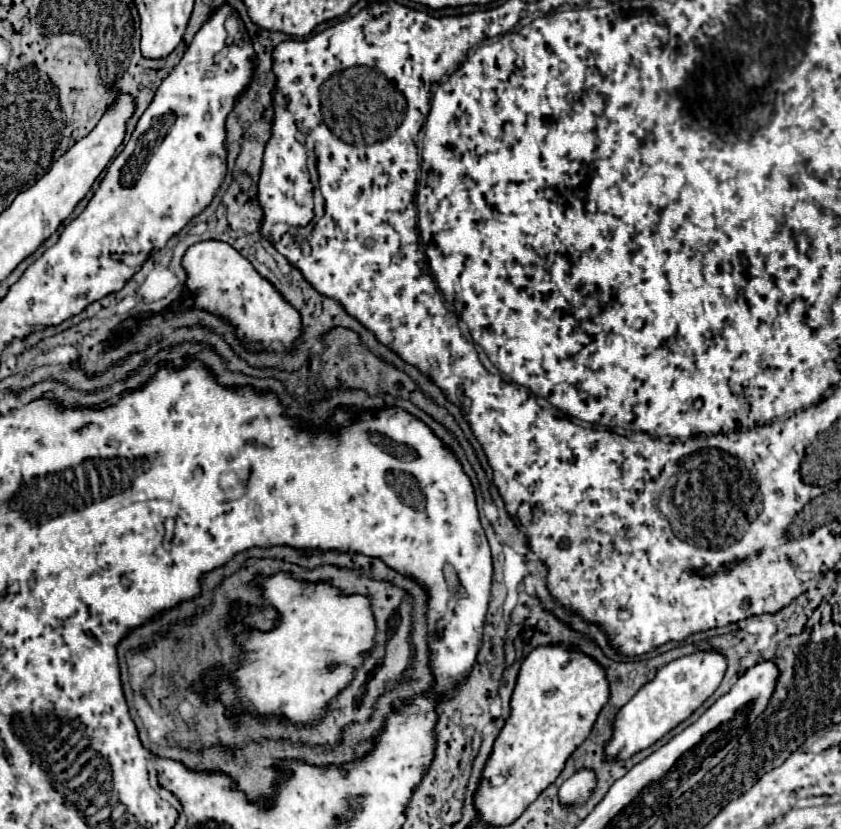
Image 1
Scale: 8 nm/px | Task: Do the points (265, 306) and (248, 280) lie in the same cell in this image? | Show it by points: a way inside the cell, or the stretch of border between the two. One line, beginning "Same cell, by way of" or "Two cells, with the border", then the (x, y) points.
Same cell, by way of (264, 306)

